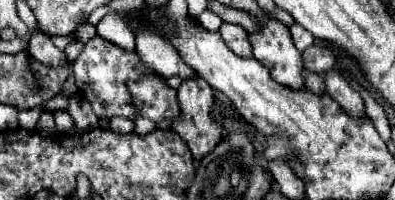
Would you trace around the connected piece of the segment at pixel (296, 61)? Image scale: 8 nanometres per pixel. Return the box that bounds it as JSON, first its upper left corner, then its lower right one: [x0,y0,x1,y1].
[249,18,303,88]

